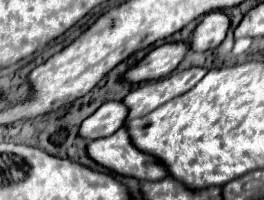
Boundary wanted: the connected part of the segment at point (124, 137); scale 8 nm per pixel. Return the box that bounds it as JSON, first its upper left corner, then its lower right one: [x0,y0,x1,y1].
[86,128,166,182]

